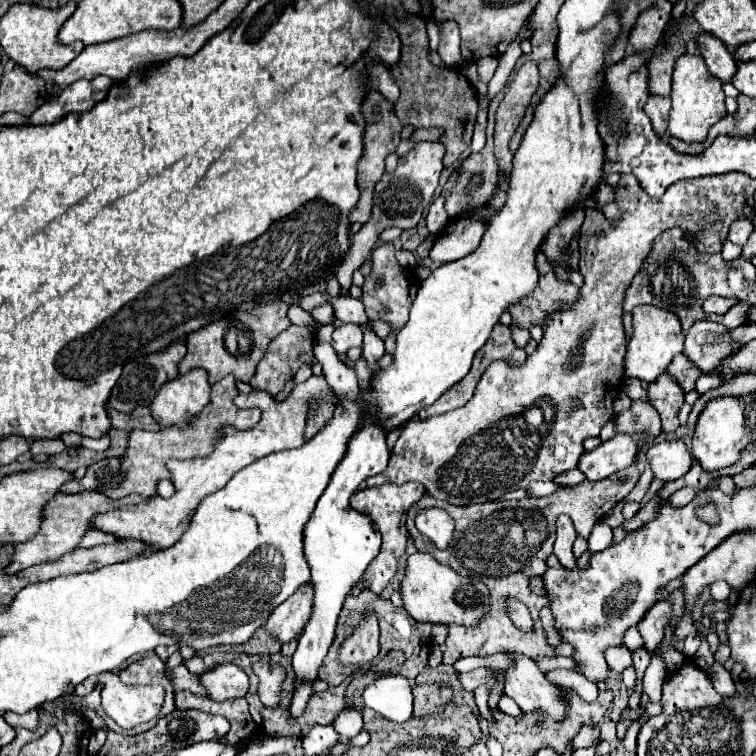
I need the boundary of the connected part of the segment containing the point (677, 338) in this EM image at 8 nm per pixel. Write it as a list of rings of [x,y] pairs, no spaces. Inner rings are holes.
[[[649,304],[637,306],[633,310],[633,338],[627,344],[627,354],[625,354],[625,374],[647,384],[657,380],[667,370],[671,360],[679,352],[683,352],[683,342],[685,334],[681,330],[681,322],[671,310]]]

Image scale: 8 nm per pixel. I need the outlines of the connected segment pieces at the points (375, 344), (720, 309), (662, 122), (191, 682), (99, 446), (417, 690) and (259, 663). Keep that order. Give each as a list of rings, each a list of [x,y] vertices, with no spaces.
[[[365,330],[363,334],[363,358],[367,362],[367,366],[371,368],[371,376],[375,376],[379,372],[379,364],[377,360],[385,354],[385,344],[381,338],[377,338],[371,330]]]
[[[710,296],[703,303],[703,310],[706,314],[724,315],[736,303],[735,298]]]
[[[649,96],[649,102],[645,104],[645,114],[651,118],[653,130],[659,138],[667,134],[667,122],[669,122],[669,110],[671,110],[671,100],[661,98],[661,96]]]
[[[183,664],[172,670],[165,668],[165,675],[171,681],[175,690],[191,690],[193,694],[209,696],[209,694],[207,694],[207,690],[205,690],[205,686],[201,684],[199,676],[191,674]]]
[[[103,436],[103,438],[83,438],[81,444],[89,450],[95,450],[95,452],[105,452],[109,450],[109,436]]]
[[[425,682],[413,688],[413,716],[425,718],[429,714],[443,714],[447,704],[453,700],[453,688],[441,682]]]
[[[255,660],[253,672],[259,678],[259,698],[265,706],[277,706],[279,704],[279,692],[281,692],[281,680],[283,680],[283,668],[279,664],[269,664],[267,660]]]

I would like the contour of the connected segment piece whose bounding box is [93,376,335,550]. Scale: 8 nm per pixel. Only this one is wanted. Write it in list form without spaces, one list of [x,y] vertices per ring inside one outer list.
[[[311,376],[307,382],[295,384],[295,388],[287,396],[287,400],[281,404],[275,404],[273,398],[265,392],[253,390],[251,394],[239,394],[239,398],[235,398],[235,404],[239,408],[259,408],[261,410],[261,420],[257,422],[257,426],[253,426],[251,430],[245,430],[245,432],[239,432],[235,428],[223,428],[223,436],[217,440],[215,452],[211,456],[183,460],[183,462],[169,460],[167,468],[171,470],[173,484],[175,484],[175,494],[169,500],[155,496],[153,500],[149,500],[145,504],[115,508],[111,512],[105,512],[105,514],[93,518],[93,528],[111,532],[119,538],[145,540],[151,550],[169,548],[171,544],[181,540],[181,536],[189,528],[189,522],[195,516],[199,502],[205,496],[221,490],[235,476],[235,472],[239,472],[241,468],[245,468],[245,466],[253,464],[255,460],[261,460],[273,452],[299,448],[305,442],[303,432],[305,432],[305,424],[309,418],[309,400],[327,400],[329,396],[335,396],[335,392],[327,384],[325,376]]]

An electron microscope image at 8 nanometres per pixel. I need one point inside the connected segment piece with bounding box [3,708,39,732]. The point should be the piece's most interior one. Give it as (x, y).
(29, 721)

